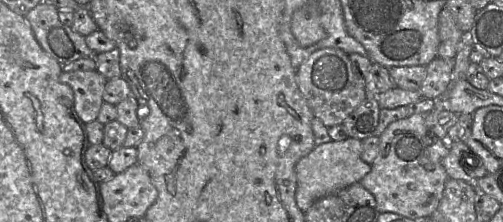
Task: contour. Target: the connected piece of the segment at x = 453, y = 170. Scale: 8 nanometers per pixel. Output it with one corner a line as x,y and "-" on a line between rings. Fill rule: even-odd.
452,142
449,144
449,151
443,159
443,167
448,175
448,179
475,182
477,179
487,175
487,171
481,162
475,164
474,169
470,167
470,160
467,159
472,154
464,142

